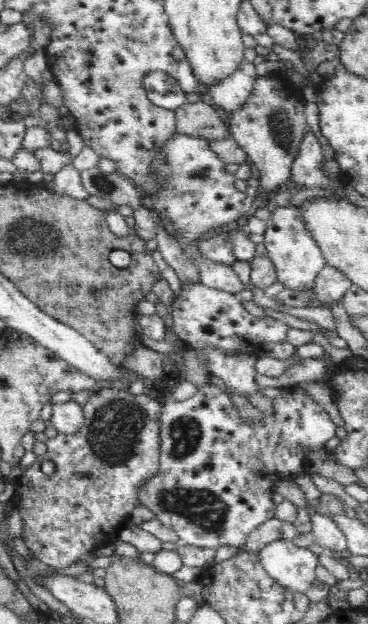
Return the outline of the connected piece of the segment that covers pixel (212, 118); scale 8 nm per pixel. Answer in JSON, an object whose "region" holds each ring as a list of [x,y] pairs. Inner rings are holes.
{"region":[[[187,101],[175,111],[176,134],[200,136],[208,140],[230,136],[230,131],[213,106],[204,101]]]}

